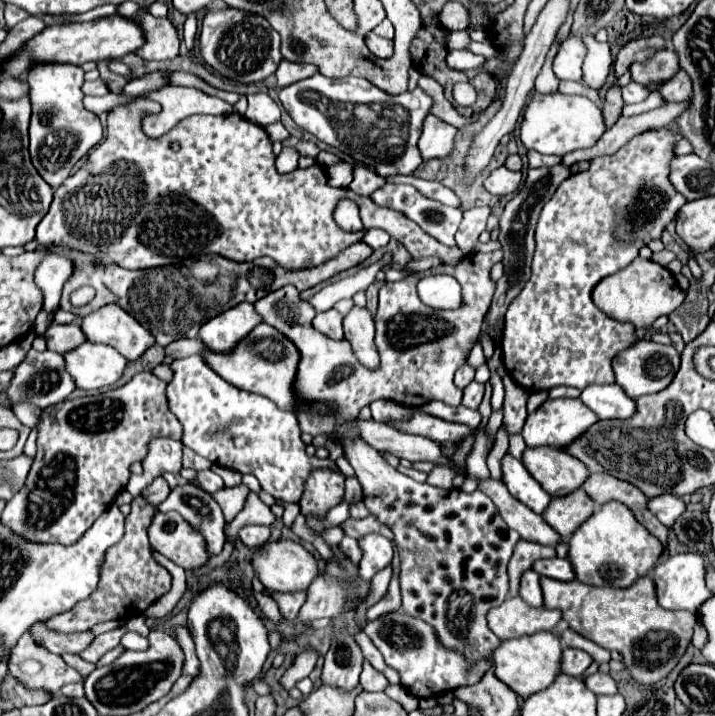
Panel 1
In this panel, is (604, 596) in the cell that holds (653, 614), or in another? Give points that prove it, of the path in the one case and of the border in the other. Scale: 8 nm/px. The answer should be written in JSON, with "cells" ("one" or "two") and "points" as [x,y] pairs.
{"cells":"one","points":[[649,612],[625,604]]}

